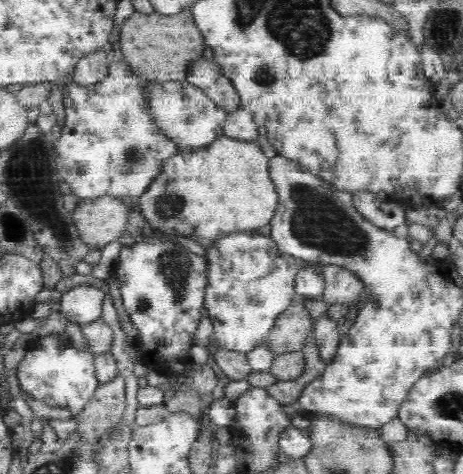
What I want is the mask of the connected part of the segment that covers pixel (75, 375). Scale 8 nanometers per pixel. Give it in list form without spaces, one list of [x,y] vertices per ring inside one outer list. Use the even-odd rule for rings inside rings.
[[[66,332],[45,335],[40,347],[26,351],[16,371],[23,390],[46,405],[70,410],[72,417],[82,411],[99,386],[95,355],[88,349],[74,348]]]

